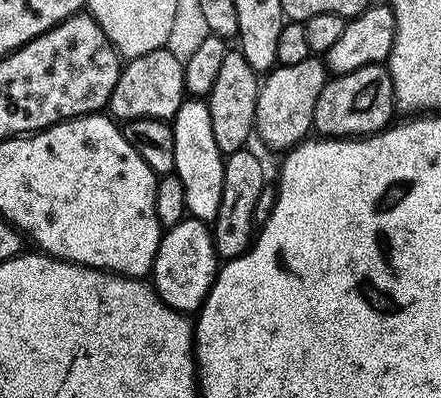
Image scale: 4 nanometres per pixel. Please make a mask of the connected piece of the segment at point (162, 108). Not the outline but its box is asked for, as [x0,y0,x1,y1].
[109,48,187,124]

